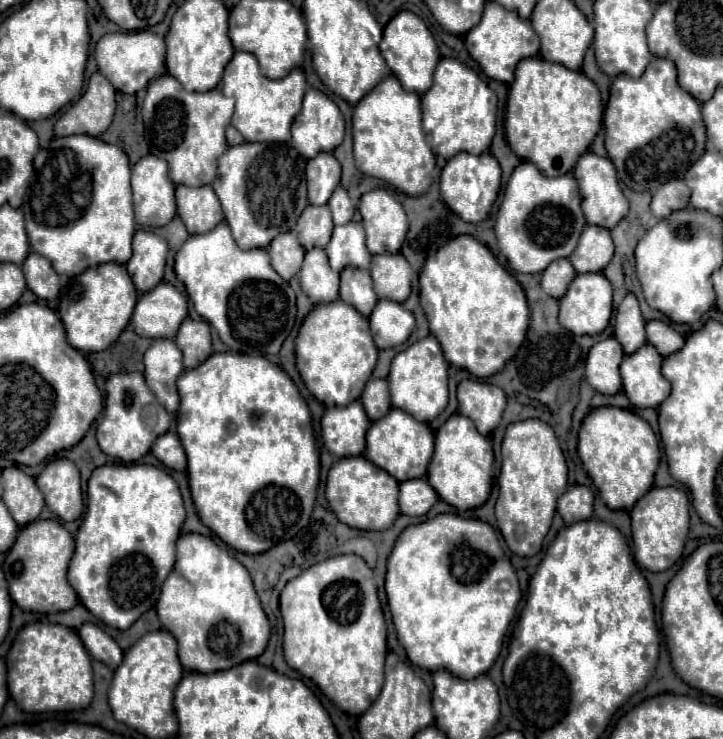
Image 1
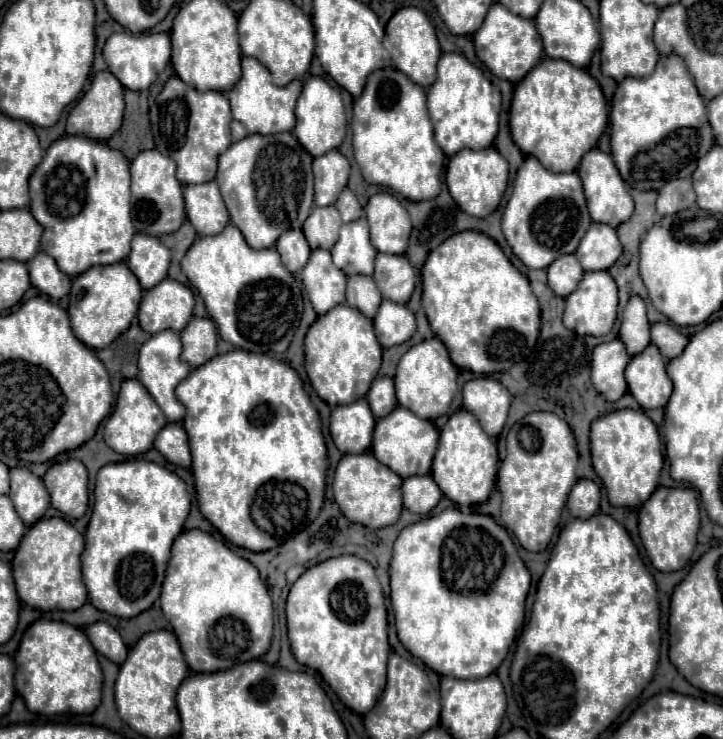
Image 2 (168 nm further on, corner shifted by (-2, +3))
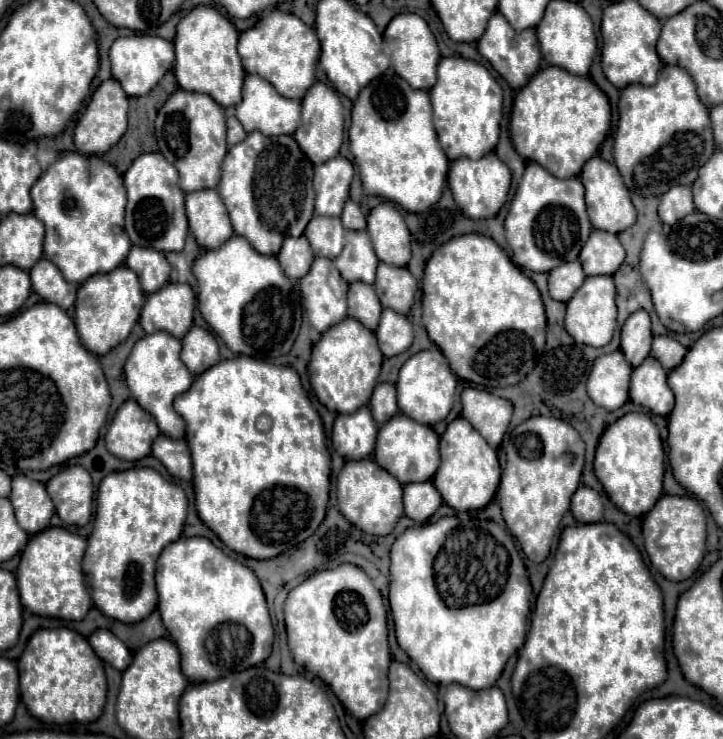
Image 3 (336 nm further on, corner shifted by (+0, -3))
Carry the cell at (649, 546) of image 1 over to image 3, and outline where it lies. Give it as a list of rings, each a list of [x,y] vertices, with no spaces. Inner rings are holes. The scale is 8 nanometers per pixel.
[[[661,495],[643,521],[643,543],[651,565],[671,581],[689,579],[705,553],[705,513],[697,499],[679,495]]]

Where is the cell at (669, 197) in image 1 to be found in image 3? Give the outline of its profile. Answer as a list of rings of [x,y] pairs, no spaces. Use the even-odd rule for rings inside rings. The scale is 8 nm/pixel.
[[[675,185],[675,189],[669,189],[659,203],[659,219],[667,225],[675,225],[675,221],[683,219],[695,211],[693,207],[693,197],[691,197],[691,187],[687,185]]]

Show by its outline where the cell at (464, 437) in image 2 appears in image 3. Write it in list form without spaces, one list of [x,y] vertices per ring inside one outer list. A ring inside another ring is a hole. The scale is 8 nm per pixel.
[[[453,419],[441,435],[441,465],[433,477],[433,485],[439,489],[443,501],[457,511],[483,509],[494,498],[499,477],[501,467],[497,461],[497,451],[483,441],[467,419]]]

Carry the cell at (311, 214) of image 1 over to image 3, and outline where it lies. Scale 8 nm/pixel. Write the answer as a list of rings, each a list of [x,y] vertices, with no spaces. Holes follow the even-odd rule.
[[[315,215],[305,229],[305,237],[311,243],[313,253],[317,257],[327,257],[327,259],[335,259],[341,253],[343,235],[345,235],[345,229],[339,217]]]

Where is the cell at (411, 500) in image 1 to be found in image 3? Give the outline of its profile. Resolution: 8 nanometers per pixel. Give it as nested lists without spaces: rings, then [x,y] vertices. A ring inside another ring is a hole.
[[[431,481],[423,483],[407,483],[403,487],[403,507],[405,515],[417,523],[425,523],[443,503],[439,491]]]

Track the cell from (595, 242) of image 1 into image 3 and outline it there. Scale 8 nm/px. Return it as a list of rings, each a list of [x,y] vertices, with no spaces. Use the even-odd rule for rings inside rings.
[[[593,229],[587,245],[583,245],[579,263],[585,275],[613,275],[625,259],[625,249],[617,235]]]

